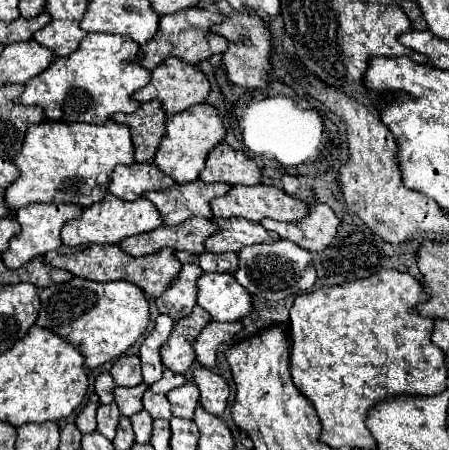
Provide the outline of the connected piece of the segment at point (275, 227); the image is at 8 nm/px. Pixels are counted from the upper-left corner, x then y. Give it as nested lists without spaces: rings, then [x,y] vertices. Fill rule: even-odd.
[[[326,204],[308,206],[308,216],[298,222],[276,222],[276,220],[262,220],[260,222],[266,230],[276,232],[280,238],[296,242],[308,252],[324,250],[336,236],[340,220]]]

